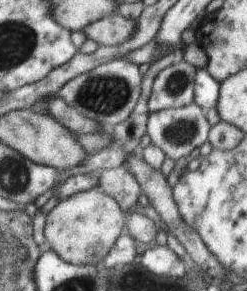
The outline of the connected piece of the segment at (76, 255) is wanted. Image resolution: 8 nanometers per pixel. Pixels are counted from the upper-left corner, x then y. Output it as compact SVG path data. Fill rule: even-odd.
M99 187L62 199L47 215L44 236L49 249L73 265L96 264L104 260L123 233L125 212Z

